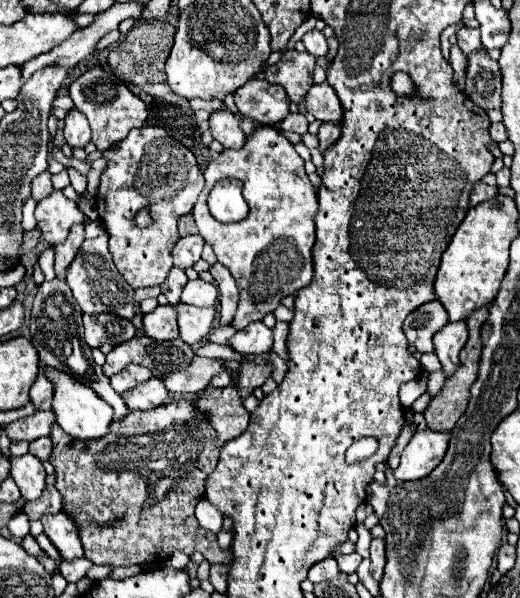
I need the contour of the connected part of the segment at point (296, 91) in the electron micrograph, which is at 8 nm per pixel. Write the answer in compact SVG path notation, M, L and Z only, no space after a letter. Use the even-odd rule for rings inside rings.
M288 50L282 54L282 58L264 70L264 78L270 84L278 84L286 90L290 102L300 106L302 98L314 84L312 74L316 66L316 56L308 52L296 52Z

